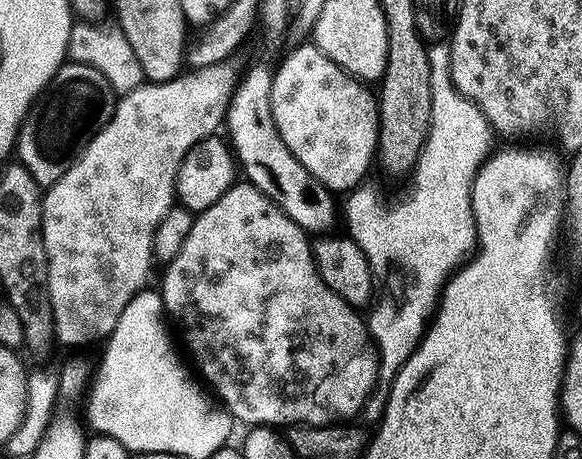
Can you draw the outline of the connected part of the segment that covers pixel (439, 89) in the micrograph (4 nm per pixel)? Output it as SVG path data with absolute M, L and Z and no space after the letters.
M436 42L428 48L428 57L432 63L432 69L430 70L430 78L432 79L432 125L428 131L428 140L424 144L424 148L420 152L420 157L416 163L414 169L414 177L416 181L412 184L412 193L409 194L405 200L400 200L397 204L392 204L387 208L386 205L380 201L380 192L375 188L371 182L365 182L352 189L347 193L345 204L342 204L342 220L348 223L347 235L355 240L356 244L365 252L366 258L369 260L369 270L372 272L372 279L375 287L378 289L378 299L375 301L376 312L367 313L366 323L368 325L368 334L372 337L372 343L376 346L376 354L380 358L380 378L378 381L379 386L373 388L371 396L369 396L366 403L364 403L363 415L369 416L372 422L379 421L380 417L384 414L384 407L388 401L387 390L394 382L394 378L398 374L398 370L408 360L410 353L414 351L420 344L420 339L424 336L424 329L428 327L435 311L436 306L440 298L441 292L444 291L445 283L449 276L465 263L473 255L476 248L476 223L472 217L472 183L476 177L476 171L478 171L484 164L485 160L490 155L490 147L488 143L494 140L494 133L491 128L488 127L488 120L482 114L482 110L478 110L478 106L474 106L466 97L463 96L458 89L452 85L452 75L448 69L448 50L449 45L444 42Z

